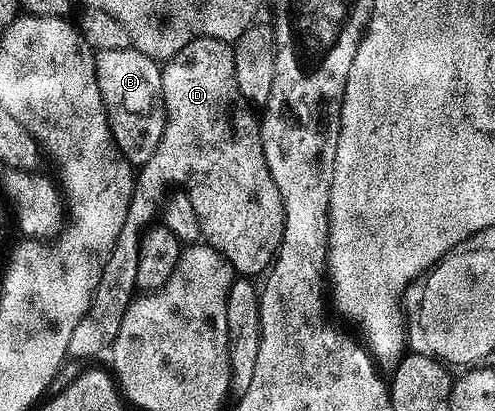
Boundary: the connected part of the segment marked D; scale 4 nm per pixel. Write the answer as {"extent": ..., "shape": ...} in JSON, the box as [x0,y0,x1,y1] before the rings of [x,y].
{"extent":[69,37,283,357],"shape":[[[194,37],[174,57],[164,62],[161,70],[163,79],[163,101],[165,103],[165,130],[155,155],[145,165],[136,170],[133,182],[131,203],[127,207],[127,219],[119,239],[103,267],[99,287],[93,296],[87,315],[79,321],[79,327],[71,333],[69,357],[97,357],[108,350],[123,327],[123,315],[127,307],[135,300],[138,292],[137,276],[141,258],[141,238],[146,230],[158,220],[166,200],[168,185],[177,184],[182,190],[191,191],[193,206],[199,215],[202,226],[207,227],[207,241],[213,248],[231,263],[234,274],[244,275],[250,279],[264,274],[273,264],[277,249],[283,239],[283,199],[271,171],[267,171],[267,159],[263,155],[258,120],[253,117],[250,106],[239,95],[239,83],[235,83],[235,59],[233,47],[228,41],[210,37]]]}

